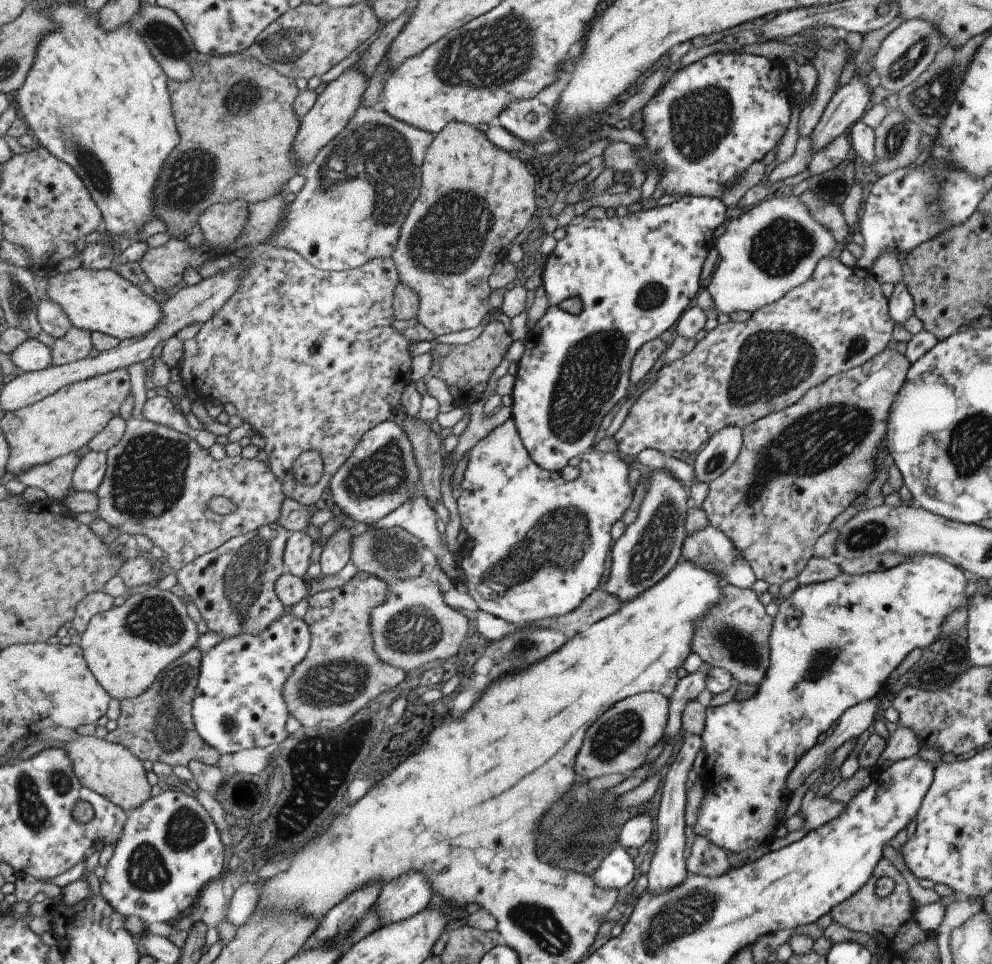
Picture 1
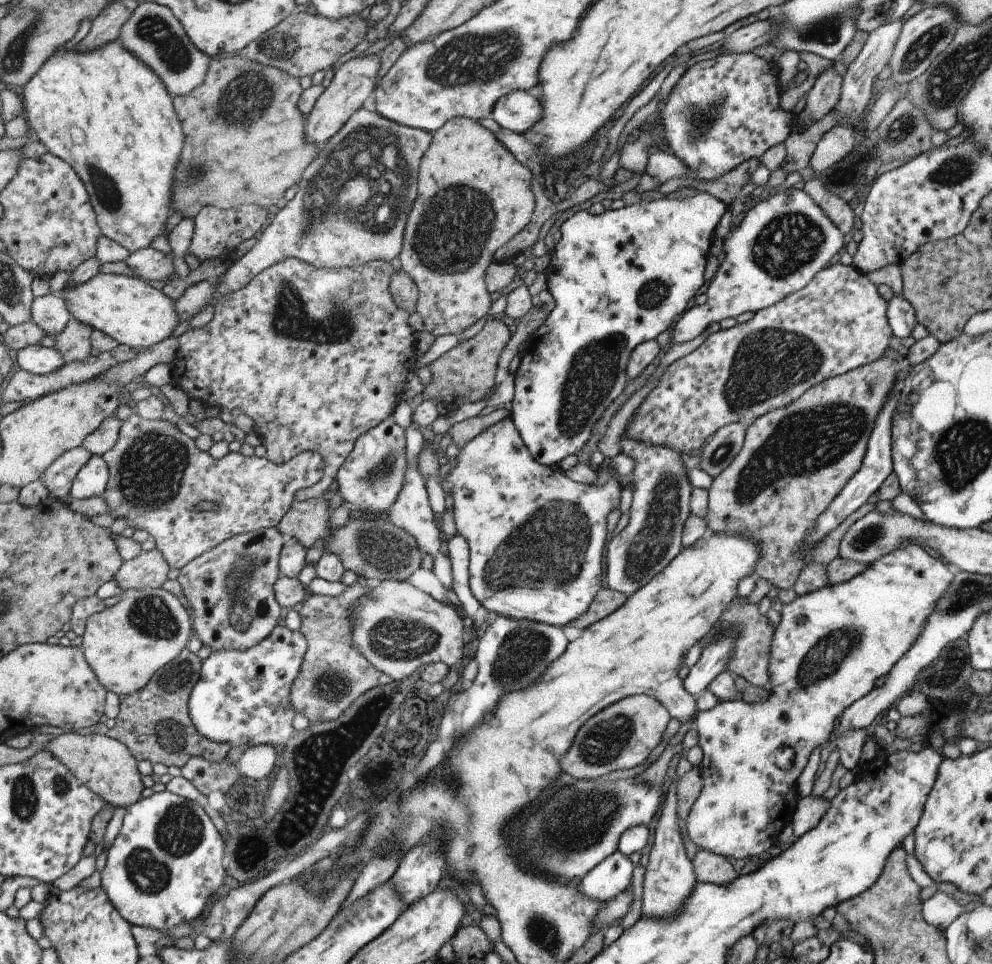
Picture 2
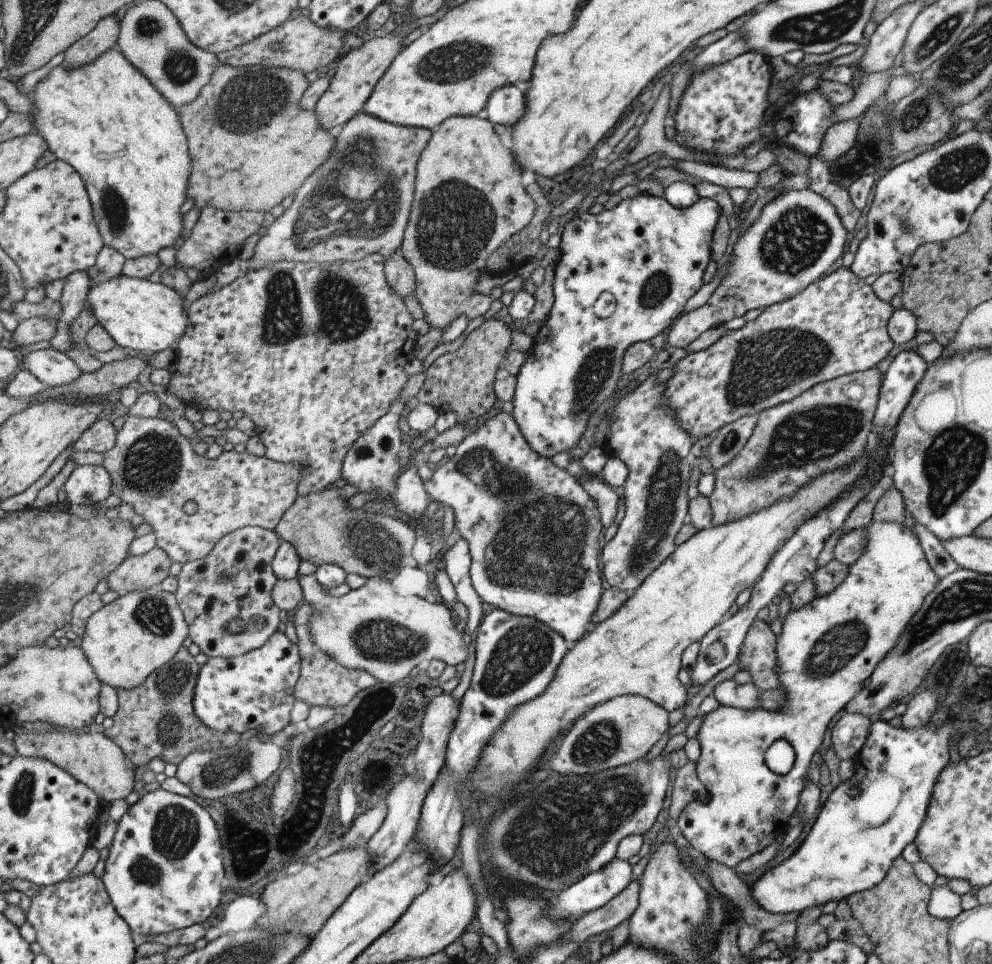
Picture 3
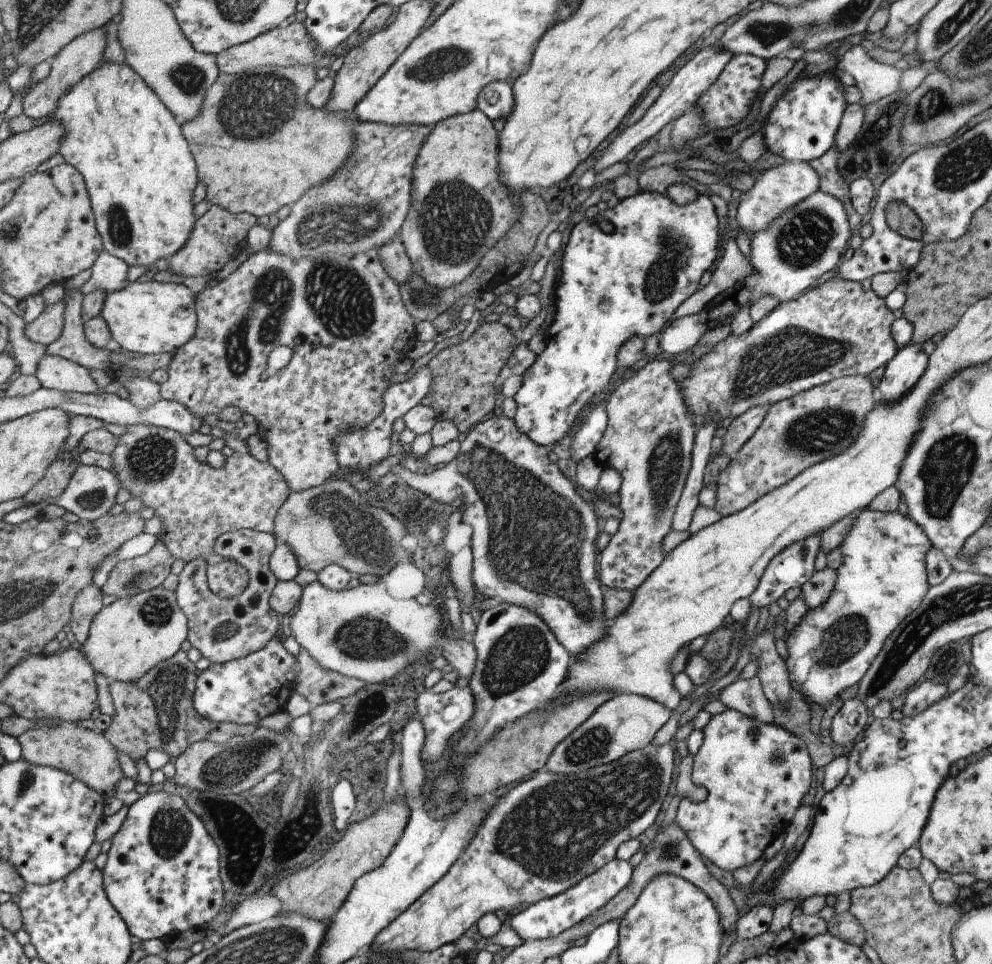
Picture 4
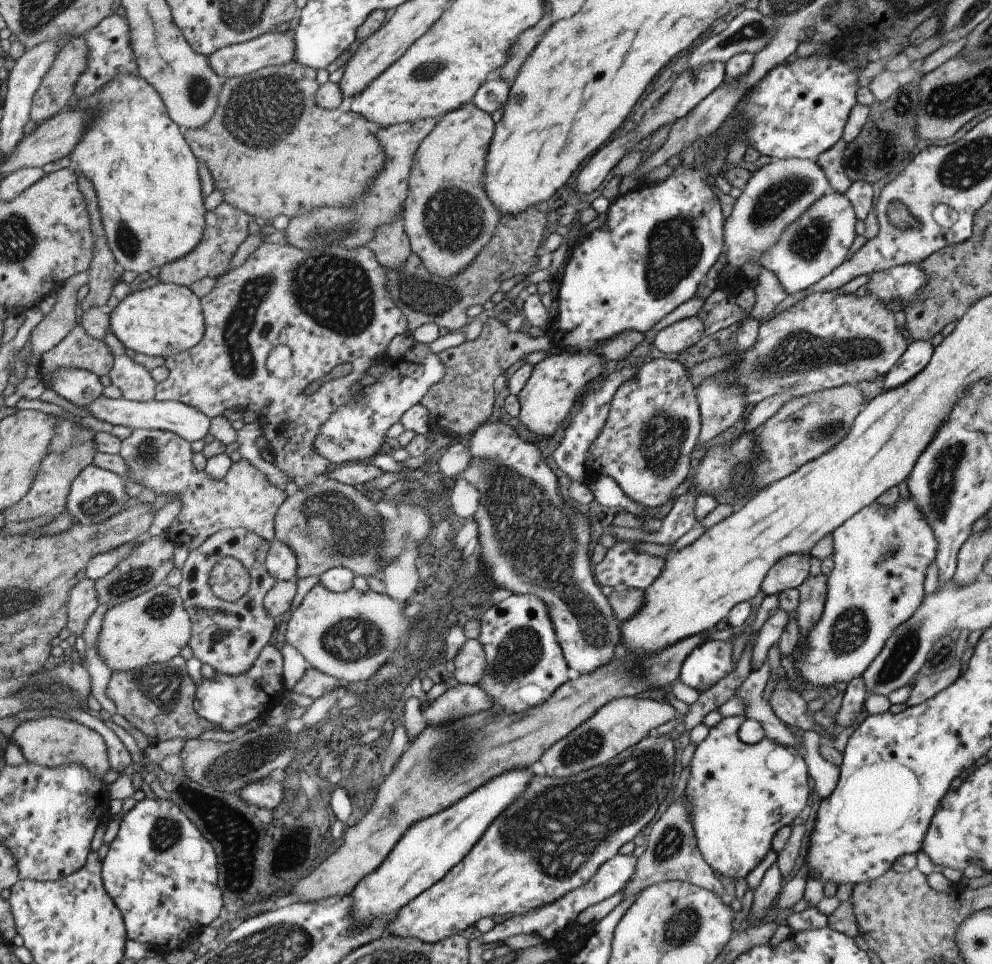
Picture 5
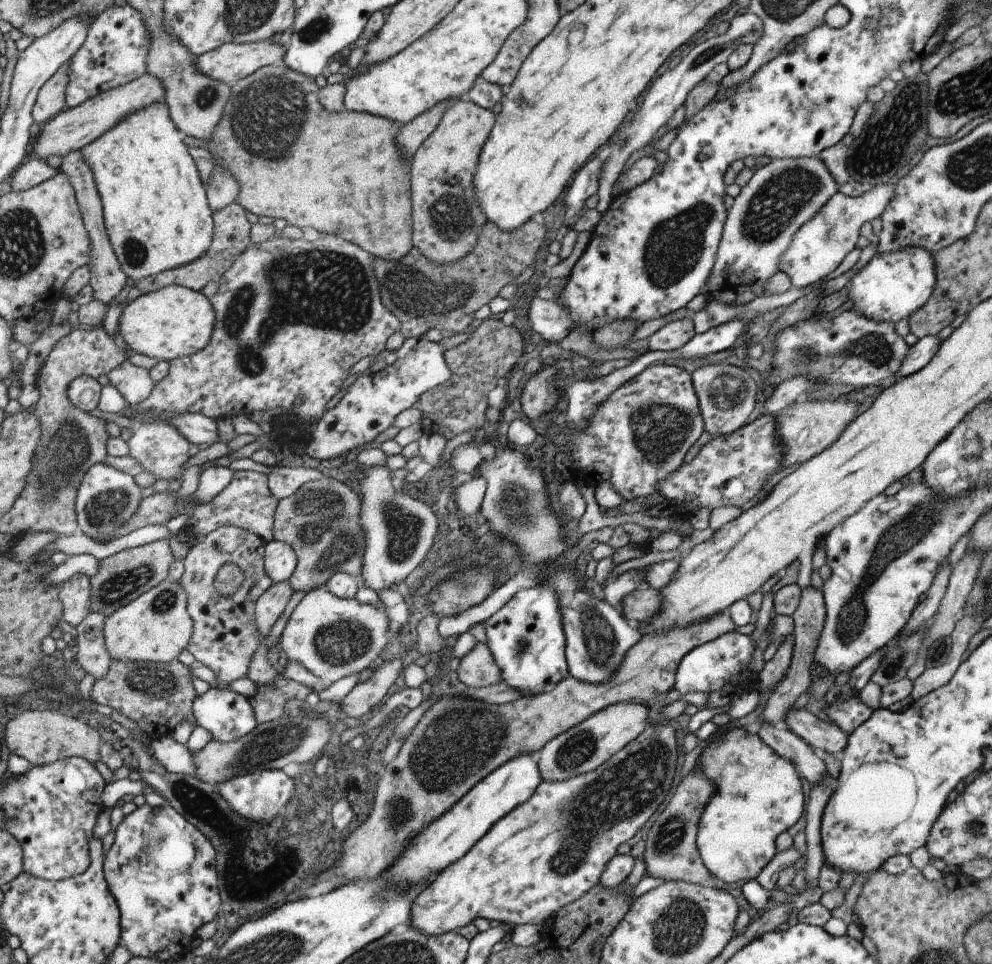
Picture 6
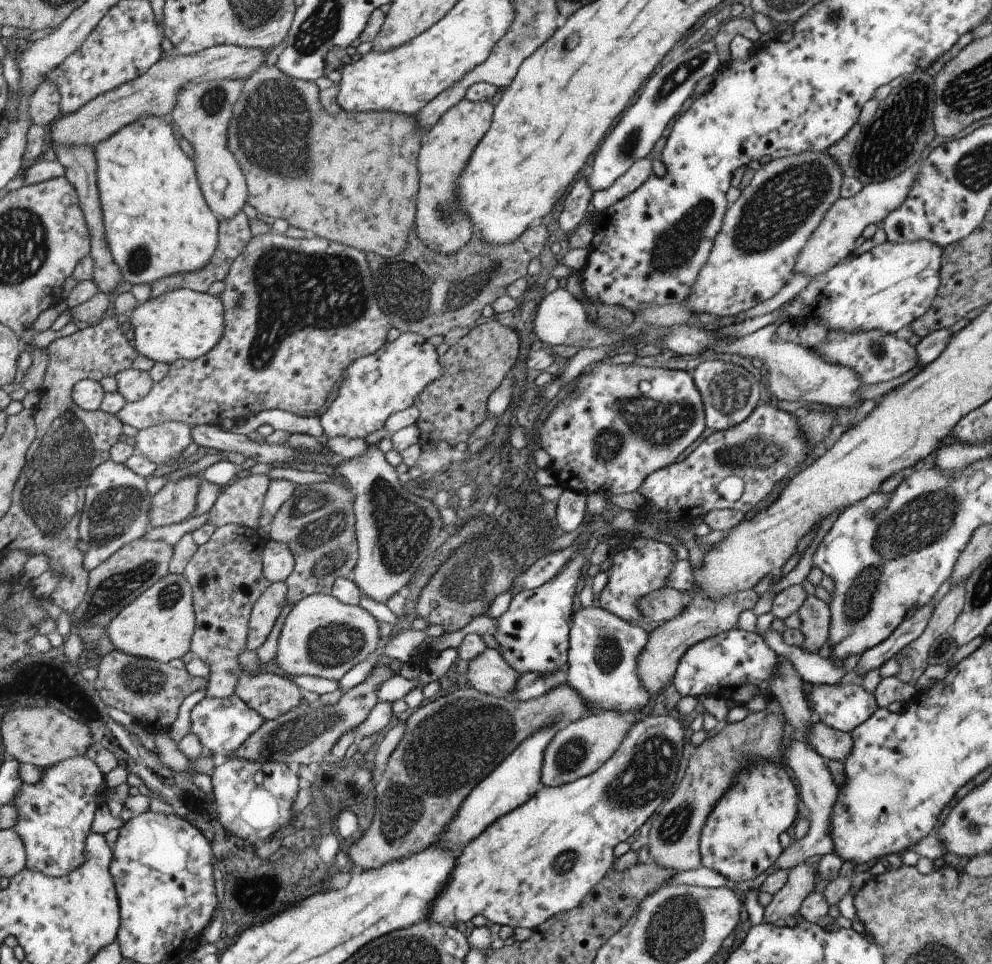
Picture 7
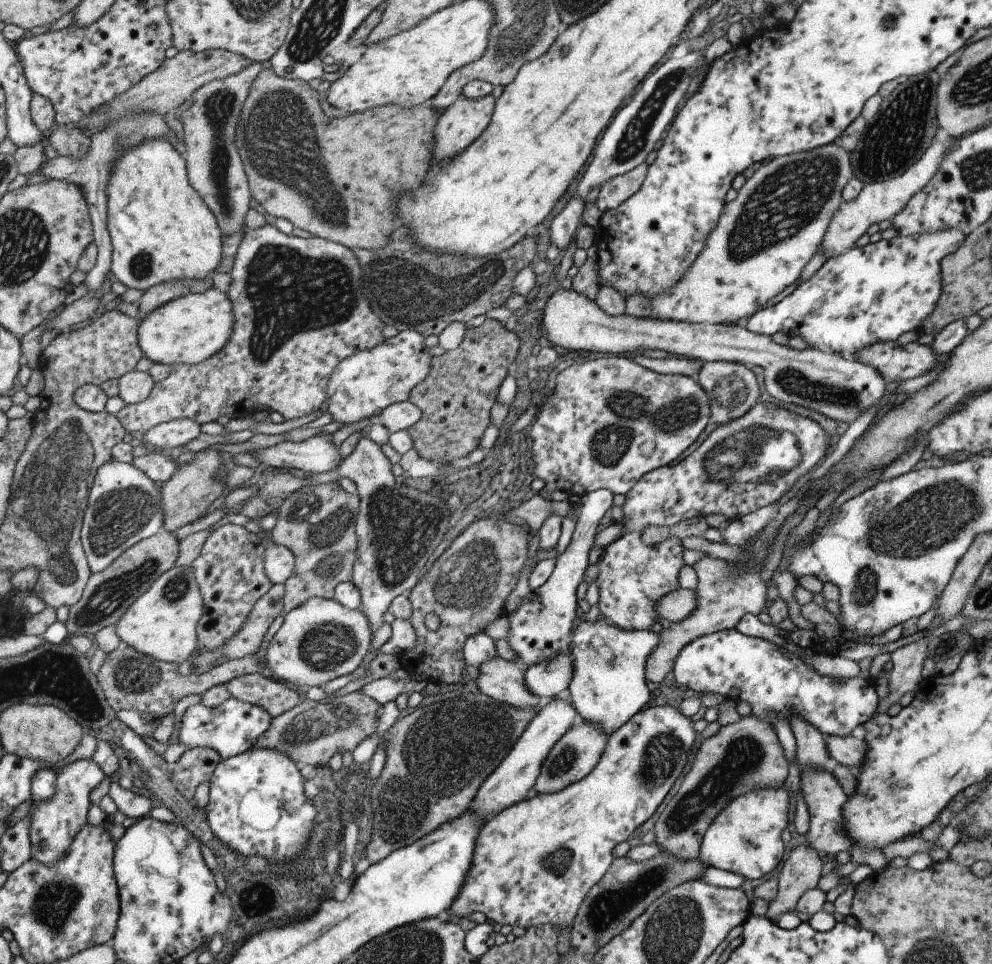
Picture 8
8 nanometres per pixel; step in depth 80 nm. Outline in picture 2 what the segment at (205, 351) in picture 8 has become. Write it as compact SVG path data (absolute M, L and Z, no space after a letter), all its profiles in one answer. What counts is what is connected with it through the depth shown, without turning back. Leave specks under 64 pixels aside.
M96 273L78 285L66 285L59 296L74 321L103 332L114 338L119 345L143 350L175 336L183 329L174 311L173 301L137 278L112 273Z

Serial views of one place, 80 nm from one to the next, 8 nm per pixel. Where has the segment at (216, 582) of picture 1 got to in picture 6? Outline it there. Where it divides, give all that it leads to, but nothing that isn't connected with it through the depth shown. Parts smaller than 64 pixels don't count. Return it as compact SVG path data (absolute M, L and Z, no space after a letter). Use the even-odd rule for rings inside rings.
M223 526L209 532L201 542L189 548L183 558L183 574L179 586L187 596L187 612L193 622L193 631L186 650L196 664L204 665L215 676L211 687L230 690L229 686L243 679L251 654L257 650L263 639L253 622L254 603L260 595L272 586L264 572L262 557L264 541L255 534L235 526ZM223 564L235 564L243 572L243 582L237 586L233 596L221 596L215 586L215 574Z

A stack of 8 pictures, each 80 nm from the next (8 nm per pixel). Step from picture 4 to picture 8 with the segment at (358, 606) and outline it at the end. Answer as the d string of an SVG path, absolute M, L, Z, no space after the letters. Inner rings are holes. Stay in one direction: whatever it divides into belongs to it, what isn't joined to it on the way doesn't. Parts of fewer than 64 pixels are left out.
M309 598L303 602L303 606L297 606L295 610L283 615L283 624L265 650L265 664L273 674L275 680L283 680L283 684L297 684L301 682L303 688L325 687L336 685L336 681L353 672L362 662L363 656L370 651L375 643L371 642L372 628L365 619L361 610L349 610L338 604L337 601L325 598ZM495 657L483 662L478 670L475 684L484 698L519 710L533 710L540 706L542 699L529 694L523 684L523 669L517 663Z

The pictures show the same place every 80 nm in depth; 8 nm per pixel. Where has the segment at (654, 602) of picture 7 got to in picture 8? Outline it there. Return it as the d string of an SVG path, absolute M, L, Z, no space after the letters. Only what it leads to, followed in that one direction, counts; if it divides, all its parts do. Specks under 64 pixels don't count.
M678 588L665 594L661 598L661 602L657 602L655 612L661 621L681 622L683 618L687 618L695 610L695 604L697 604L697 600L695 600L693 590Z

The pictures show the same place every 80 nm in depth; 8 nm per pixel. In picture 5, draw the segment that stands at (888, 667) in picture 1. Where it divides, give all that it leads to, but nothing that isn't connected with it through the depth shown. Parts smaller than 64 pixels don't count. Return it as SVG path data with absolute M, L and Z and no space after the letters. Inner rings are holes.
M899 498L892 507L873 502L861 508L841 526L831 532L833 569L825 580L825 599L819 622L807 632L803 652L795 646L792 657L794 668L805 680L809 693L832 693L832 685L850 682L862 674L879 654L891 632L907 621L924 600L923 583L925 570L937 552L937 540L931 526L925 522L923 512L911 498ZM743 716L721 718L709 728L705 740L696 745L692 755L687 786L685 788L685 808L689 810L695 843L703 861L721 876L738 880L763 862L765 854L771 850L771 840L784 826L792 826L793 819L805 808L809 786L803 756L789 746L781 746L763 737L755 744L744 744L737 733Z

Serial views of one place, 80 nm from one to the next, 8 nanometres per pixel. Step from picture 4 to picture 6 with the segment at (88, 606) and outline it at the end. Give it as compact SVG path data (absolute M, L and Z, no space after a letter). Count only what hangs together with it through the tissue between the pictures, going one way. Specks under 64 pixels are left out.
M79 574L77 578L71 576L61 584L59 588L59 602L61 602L62 618L71 626L76 626L89 614L88 578Z

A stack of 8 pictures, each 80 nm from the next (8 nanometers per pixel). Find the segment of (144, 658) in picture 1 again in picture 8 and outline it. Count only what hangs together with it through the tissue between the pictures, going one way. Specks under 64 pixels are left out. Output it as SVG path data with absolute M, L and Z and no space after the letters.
M191 566L172 567L163 572L122 614L115 624L115 632L122 645L129 646L141 654L165 663L181 664L196 648L196 626L201 617L203 596L199 594L199 588L193 578Z

